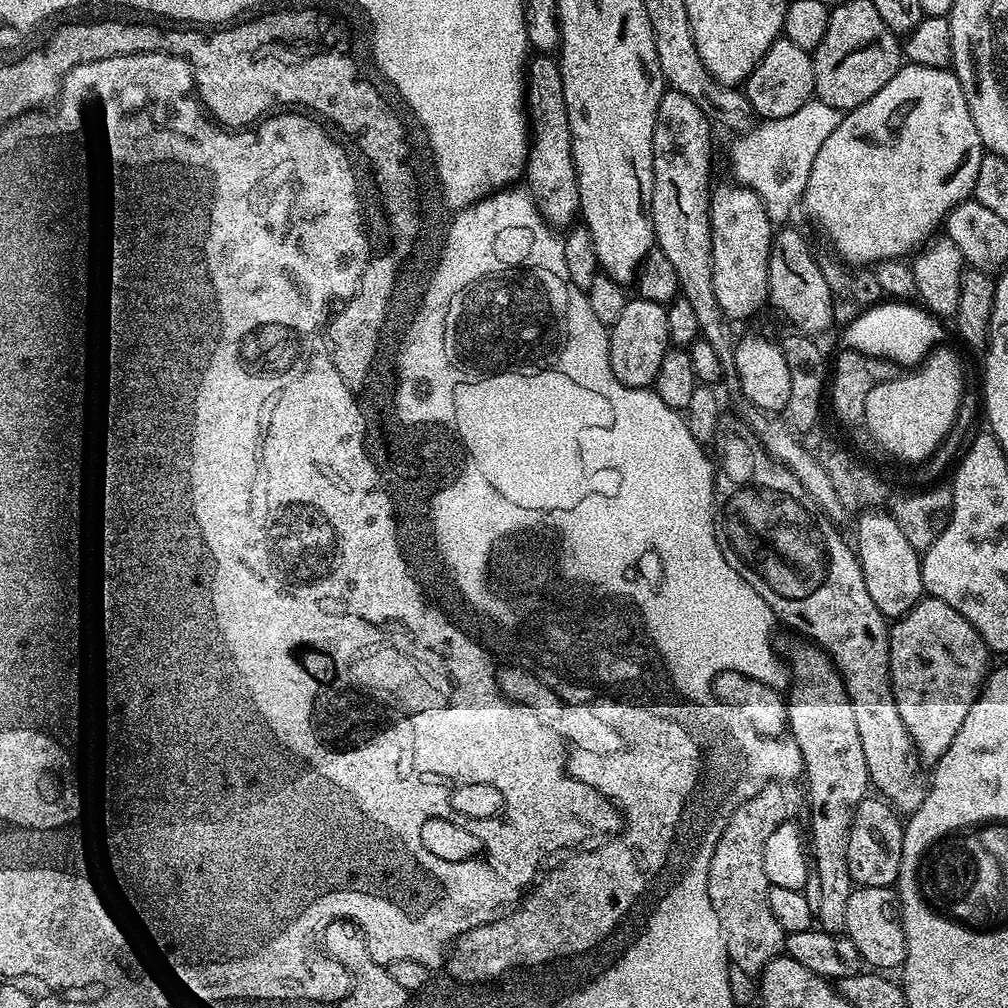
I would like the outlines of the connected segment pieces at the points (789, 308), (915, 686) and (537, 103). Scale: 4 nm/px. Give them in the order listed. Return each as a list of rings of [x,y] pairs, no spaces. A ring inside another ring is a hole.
[[[784,226],[773,235],[768,263],[768,299],[797,333],[817,334],[832,324],[834,297],[817,264],[817,253],[812,253],[808,240],[800,232]]]
[[[922,598],[905,616],[891,625],[890,678],[898,714],[906,722],[906,730],[925,765],[935,765],[946,754],[954,734],[962,730],[970,706],[978,699],[990,671],[990,653],[982,638],[946,602]]]
[[[549,55],[533,57],[526,70],[526,102],[532,137],[529,143],[525,179],[536,197],[540,212],[552,227],[571,227],[580,214],[577,166],[573,163],[573,142],[565,108],[559,63]]]

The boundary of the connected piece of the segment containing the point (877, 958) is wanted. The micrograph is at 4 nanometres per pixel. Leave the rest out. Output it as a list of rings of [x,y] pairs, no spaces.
[[[853,887],[850,902],[846,902],[847,938],[857,947],[861,961],[872,970],[899,969],[906,958],[904,924],[900,921],[900,910],[895,887]]]

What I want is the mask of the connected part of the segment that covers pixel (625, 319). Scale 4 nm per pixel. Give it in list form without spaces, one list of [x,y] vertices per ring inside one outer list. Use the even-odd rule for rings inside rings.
[[[643,298],[629,299],[618,320],[610,326],[608,345],[610,346],[610,366],[618,378],[628,388],[652,388],[662,366],[662,358],[670,347],[667,316],[668,309],[658,302]]]

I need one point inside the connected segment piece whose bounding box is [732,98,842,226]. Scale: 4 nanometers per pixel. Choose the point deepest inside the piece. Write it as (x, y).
(773, 158)

